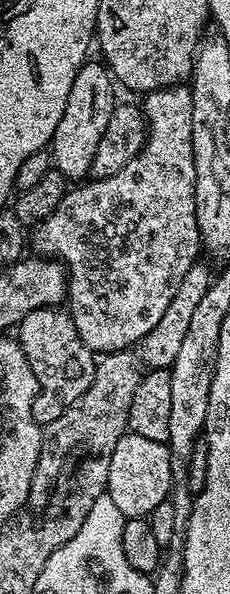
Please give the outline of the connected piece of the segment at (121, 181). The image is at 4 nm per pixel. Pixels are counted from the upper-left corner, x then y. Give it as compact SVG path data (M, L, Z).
M181 84L181 85L172 85L172 86L170 86L170 88L168 88L168 89L156 89L156 90L154 90L154 92L152 92L152 93L147 93L147 94L145 94L145 97L144 97L144 100L143 100L143 101L146 101L146 102L144 102L144 103L143 103L143 102L141 102L141 105L140 105L140 108L141 108L141 110L142 110L142 112L143 112L143 113L144 113L144 114L145 114L145 120L146 120L146 123L147 123L147 126L148 126L148 132L147 132L147 135L146 135L146 142L144 142L144 144L143 144L143 147L142 147L142 149L141 149L141 151L140 151L140 152L139 152L139 153L138 153L138 154L136 154L136 155L135 155L135 157L134 157L134 158L133 158L133 159L131 159L131 161L130 161L130 162L128 162L128 164L127 164L127 165L126 165L126 166L124 166L124 167L121 167L121 168L120 168L120 171L118 171L118 172L117 172L117 173L116 173L116 174L114 174L114 175L108 175L108 177L107 177L107 178L100 178L100 179L98 179L98 180L93 180L93 179L90 179L90 180L87 180L87 181L86 181L86 182L85 182L85 183L82 183L82 184L86 184L86 183L87 183L87 185L82 185L82 186L80 186L80 187L79 187L79 189L74 189L74 188L71 188L71 189L70 189L70 190L69 190L69 191L67 191L67 193L66 193L66 194L65 194L65 195L64 195L64 199L60 199L60 203L59 203L59 204L58 204L58 206L57 206L57 207L56 207L56 211L52 211L52 215L48 215L48 219L44 219L44 220L43 220L43 221L42 221L42 222L40 222L40 224L39 224L39 225L35 225L35 226L33 226L33 229L32 229L32 249L33 249L33 245L34 245L34 249L33 249L33 252L34 252L34 253L35 253L35 254L38 254L38 255L60 255L60 257L61 257L61 260L62 260L62 261L63 261L63 262L64 262L64 264L65 264L65 266L66 266L66 268L67 268L67 270L68 270L68 312L69 312L69 315L70 315L70 317L71 317L71 319L72 319L72 320L73 320L73 321L74 321L74 322L75 322L75 323L76 323L76 331L80 331L80 339L84 339L84 343L85 343L85 344L86 344L86 346L88 346L88 348L89 348L89 349L93 349L93 350L94 350L94 352L95 352L95 354L98 354L98 355L105 355L105 354L107 354L107 353L115 353L115 352L116 352L116 351L120 351L120 350L121 350L121 349L130 349L130 348L131 348L131 347L134 347L134 346L137 346L137 345L138 345L138 344L139 344L139 343L140 343L140 342L141 342L141 341L143 341L143 340L144 340L144 339L145 339L145 338L146 338L146 336L147 336L147 335L148 335L148 331L152 331L152 327L156 327L156 323L160 323L160 318L162 318L162 316L163 316L163 315L164 315L164 311L168 311L168 303L172 303L172 299L176 299L176 291L180 291L180 287L181 287L181 286L182 286L182 284L183 284L183 283L184 283L184 275L188 275L188 271L189 271L189 270L190 270L190 269L191 269L191 268L192 268L192 266L193 266L193 265L194 265L194 264L195 264L195 263L196 263L196 262L197 262L197 261L198 261L198 260L199 260L199 257L198 257L198 253L199 253L199 254L200 254L200 246L201 246L201 244L202 244L202 239L201 239L201 235L200 235L200 234L199 234L199 233L198 233L198 227L197 227L197 221L196 221L196 163L195 163L195 162L194 162L194 161L193 161L193 147L192 147L192 95L191 95L191 94L190 94L190 90L189 90L189 88L187 88L187 86L186 86L186 85L185 85L185 84Z

